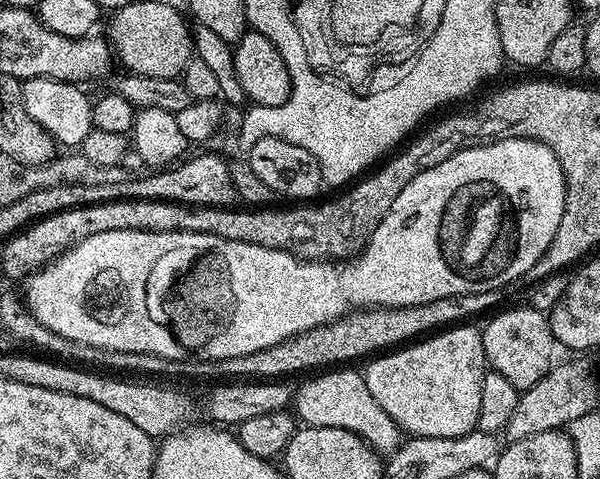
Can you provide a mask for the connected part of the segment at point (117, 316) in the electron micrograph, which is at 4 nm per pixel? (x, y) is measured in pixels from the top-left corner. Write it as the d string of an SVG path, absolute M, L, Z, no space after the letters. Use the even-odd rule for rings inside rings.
M509 138L499 139L496 142L480 144L457 152L453 156L449 156L449 160L441 160L441 164L433 164L433 168L429 168L425 172L421 172L421 176L413 176L413 180L409 180L409 184L405 184L405 188L401 188L401 193L397 195L397 200L393 200L393 204L389 208L389 212L385 212L385 216L381 220L381 224L377 224L377 228L373 232L373 236L360 249L358 255L354 258L346 260L300 260L288 250L274 250L273 248L265 248L261 244L253 244L252 242L242 242L241 240L229 240L221 236L213 236L205 232L189 232L188 230L174 230L173 232L149 232L148 230L110 230L109 232L97 232L93 236L89 236L85 240L78 242L76 246L71 246L68 250L64 250L62 254L56 256L47 265L35 270L34 273L26 279L27 298L25 297L25 306L29 313L40 322L51 333L61 336L65 340L73 340L81 344L89 344L93 348L101 348L102 350L116 350L117 352L125 352L126 354L152 354L153 356L161 356L165 360L173 360L174 362L189 362L194 363L195 358L200 358L204 364L212 362L220 362L221 360L229 360L230 358L244 358L253 352L261 352L265 348L273 348L277 344L281 344L285 340L289 340L293 336L303 334L307 330L315 330L319 326L327 326L330 322L335 322L339 318L344 318L346 314L357 310L366 310L368 308L386 308L388 306L427 306L433 300L441 300L449 296L457 296L465 293L481 293L489 292L490 290L502 290L509 287L510 282L515 282L524 277L529 272L537 260L540 260L542 254L550 248L553 238L557 233L558 224L563 219L563 214L566 212L566 194L567 194L567 175L563 173L563 165L559 163L558 156L551 151L550 146L540 142L538 138Z

